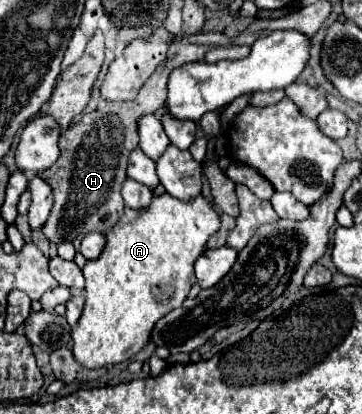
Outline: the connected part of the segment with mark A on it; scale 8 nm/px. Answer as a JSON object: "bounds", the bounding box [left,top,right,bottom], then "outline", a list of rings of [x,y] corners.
{"bounds":[73,193,219,369],"outline":[[[169,193],[153,197],[151,205],[143,211],[125,209],[115,229],[109,229],[107,245],[97,259],[87,260],[83,267],[85,278],[85,309],[73,329],[73,357],[87,369],[99,369],[111,363],[133,359],[149,341],[155,323],[169,311],[183,305],[191,285],[197,281],[193,263],[203,253],[207,239],[217,233],[219,215],[209,201],[199,195],[195,201],[175,201]]]}

